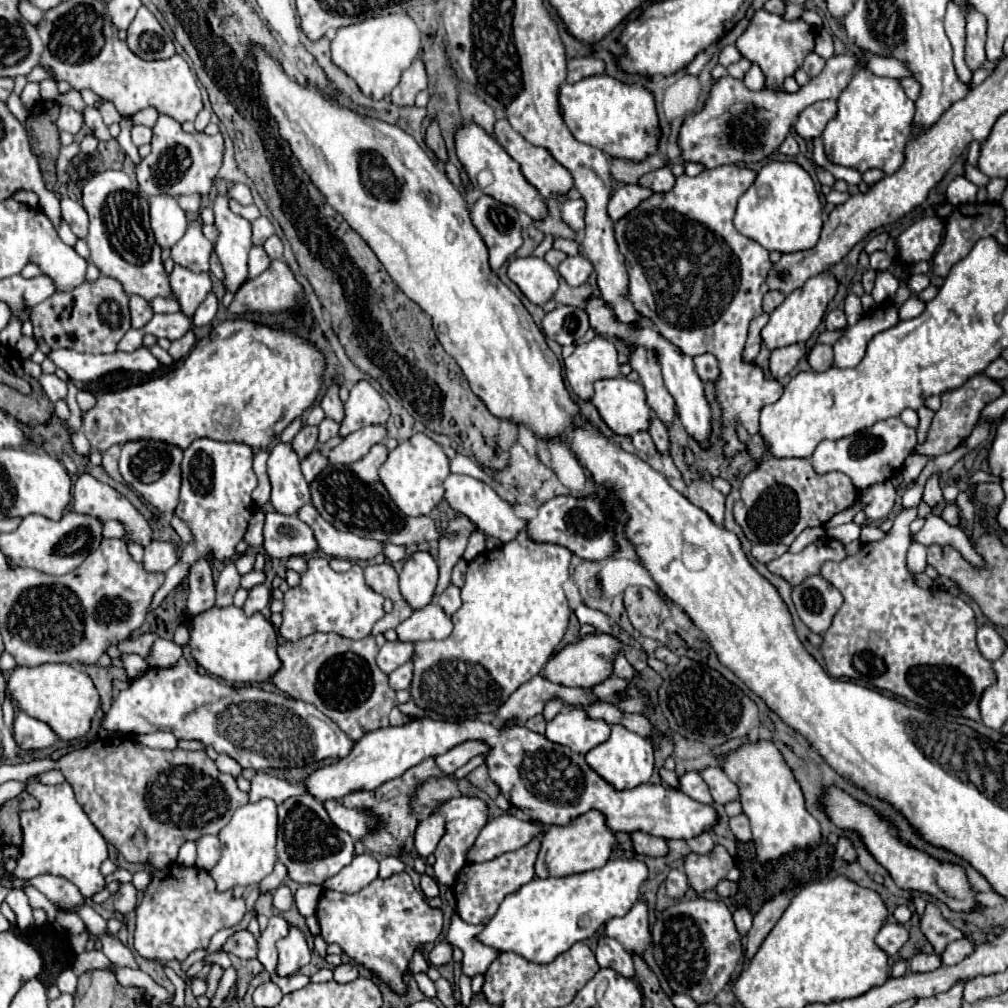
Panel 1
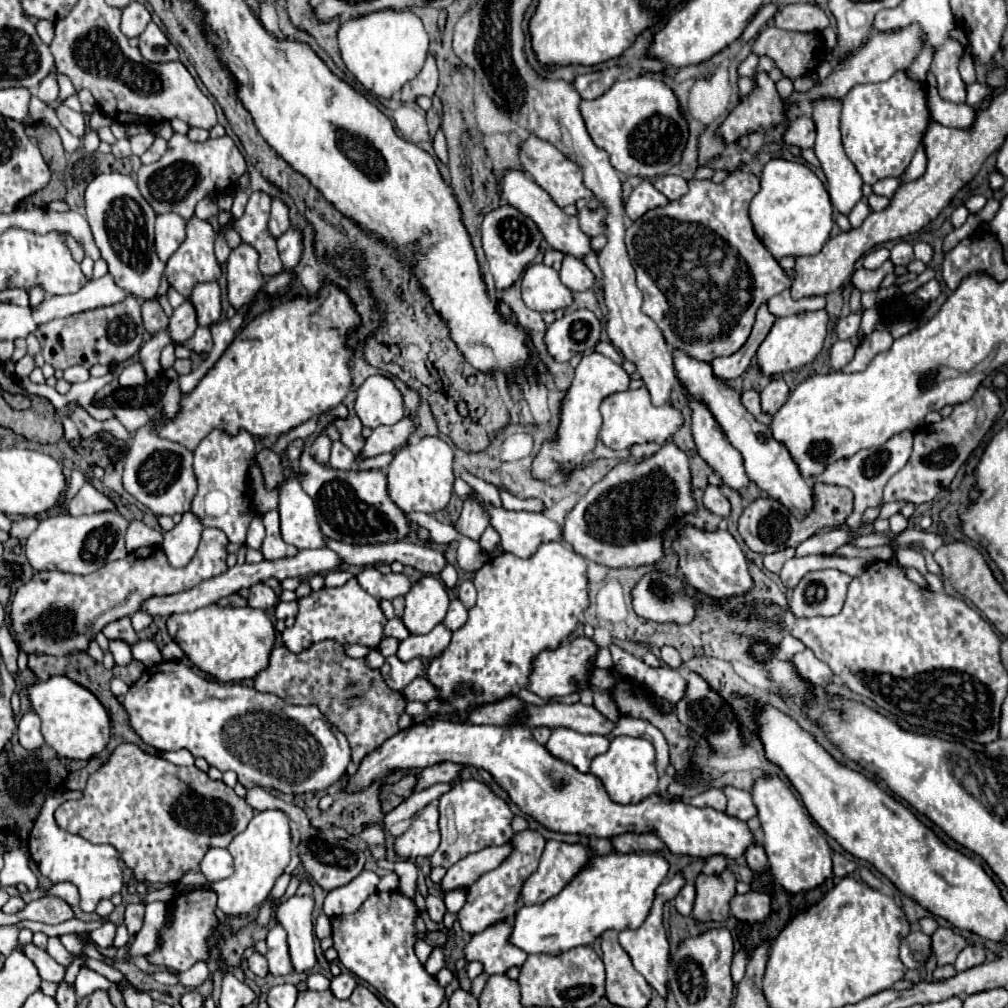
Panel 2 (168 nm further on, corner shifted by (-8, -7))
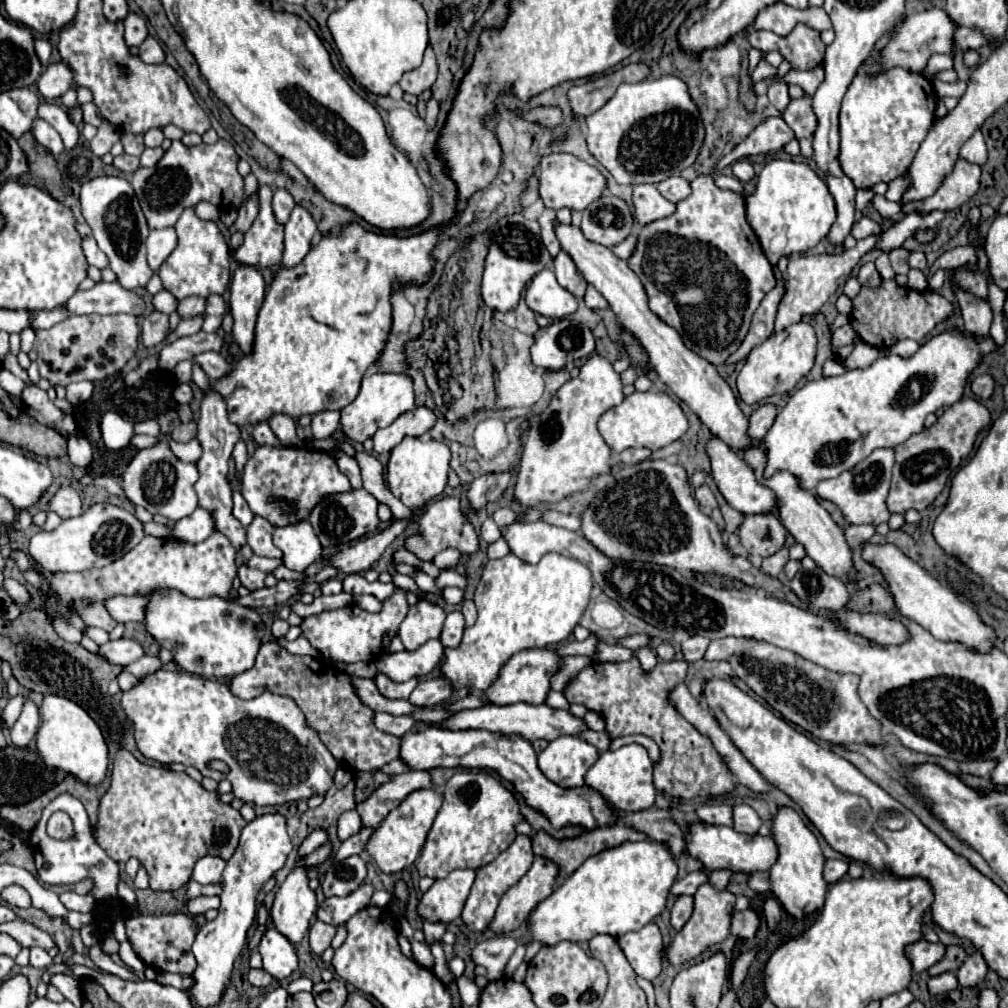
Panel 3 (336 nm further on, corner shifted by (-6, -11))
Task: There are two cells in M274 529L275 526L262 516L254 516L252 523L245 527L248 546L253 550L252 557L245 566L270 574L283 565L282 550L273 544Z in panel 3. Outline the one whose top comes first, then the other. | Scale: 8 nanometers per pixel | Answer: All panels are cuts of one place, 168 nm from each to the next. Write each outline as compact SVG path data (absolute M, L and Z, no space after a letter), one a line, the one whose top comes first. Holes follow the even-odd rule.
M254 516L252 523L245 527L248 546L256 555L266 558L281 559L282 550L273 544L275 526L262 516Z
M253 553L252 557L248 560L248 562L246 562L245 566L249 566L249 568L257 568L258 570L261 570L261 572L270 574L280 565L283 565L281 559L266 558Z

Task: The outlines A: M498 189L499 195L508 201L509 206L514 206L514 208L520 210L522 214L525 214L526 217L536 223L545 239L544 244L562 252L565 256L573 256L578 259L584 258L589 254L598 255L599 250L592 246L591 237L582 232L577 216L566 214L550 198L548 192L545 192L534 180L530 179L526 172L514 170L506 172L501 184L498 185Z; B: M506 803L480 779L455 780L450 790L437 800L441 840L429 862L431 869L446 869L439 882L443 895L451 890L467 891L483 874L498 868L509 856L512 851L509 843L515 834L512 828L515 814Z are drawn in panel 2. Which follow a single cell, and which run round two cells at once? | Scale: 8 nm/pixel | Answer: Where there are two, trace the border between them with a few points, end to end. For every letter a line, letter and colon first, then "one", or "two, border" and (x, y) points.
A: one
B: two, border (508, 843), (489, 845), (468, 853), (446, 869)

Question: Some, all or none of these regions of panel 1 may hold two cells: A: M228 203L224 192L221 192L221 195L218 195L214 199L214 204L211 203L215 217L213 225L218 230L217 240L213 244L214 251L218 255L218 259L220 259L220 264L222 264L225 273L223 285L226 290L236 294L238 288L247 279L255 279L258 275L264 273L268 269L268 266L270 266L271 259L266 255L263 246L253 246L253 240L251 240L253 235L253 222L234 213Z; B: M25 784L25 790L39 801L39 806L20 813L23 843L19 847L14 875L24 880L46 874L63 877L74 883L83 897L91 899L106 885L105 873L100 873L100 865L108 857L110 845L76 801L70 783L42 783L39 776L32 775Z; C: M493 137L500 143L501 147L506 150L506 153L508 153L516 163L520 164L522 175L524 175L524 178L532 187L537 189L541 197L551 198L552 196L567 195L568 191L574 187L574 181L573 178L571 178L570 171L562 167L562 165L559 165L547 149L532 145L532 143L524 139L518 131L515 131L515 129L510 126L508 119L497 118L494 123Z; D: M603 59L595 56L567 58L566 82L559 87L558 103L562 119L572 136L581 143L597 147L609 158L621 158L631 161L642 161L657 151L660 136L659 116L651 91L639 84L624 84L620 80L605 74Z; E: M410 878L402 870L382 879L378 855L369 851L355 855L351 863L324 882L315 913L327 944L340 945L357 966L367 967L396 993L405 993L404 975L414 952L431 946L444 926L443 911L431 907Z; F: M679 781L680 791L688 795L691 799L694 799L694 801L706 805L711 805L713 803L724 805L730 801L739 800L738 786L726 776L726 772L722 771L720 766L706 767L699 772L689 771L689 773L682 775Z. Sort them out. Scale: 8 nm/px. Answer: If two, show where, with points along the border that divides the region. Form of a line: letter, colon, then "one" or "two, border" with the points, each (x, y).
A: two, border (252, 245), (248, 251), (246, 262), (247, 278)
B: one
C: one
D: two, border (604, 74), (585, 76), (573, 83), (566, 82)
E: two, border (378, 877), (356, 892), (346, 893), (332, 888), (323, 888)
F: two, border (699, 771), (699, 775), (707, 786), (714, 802)

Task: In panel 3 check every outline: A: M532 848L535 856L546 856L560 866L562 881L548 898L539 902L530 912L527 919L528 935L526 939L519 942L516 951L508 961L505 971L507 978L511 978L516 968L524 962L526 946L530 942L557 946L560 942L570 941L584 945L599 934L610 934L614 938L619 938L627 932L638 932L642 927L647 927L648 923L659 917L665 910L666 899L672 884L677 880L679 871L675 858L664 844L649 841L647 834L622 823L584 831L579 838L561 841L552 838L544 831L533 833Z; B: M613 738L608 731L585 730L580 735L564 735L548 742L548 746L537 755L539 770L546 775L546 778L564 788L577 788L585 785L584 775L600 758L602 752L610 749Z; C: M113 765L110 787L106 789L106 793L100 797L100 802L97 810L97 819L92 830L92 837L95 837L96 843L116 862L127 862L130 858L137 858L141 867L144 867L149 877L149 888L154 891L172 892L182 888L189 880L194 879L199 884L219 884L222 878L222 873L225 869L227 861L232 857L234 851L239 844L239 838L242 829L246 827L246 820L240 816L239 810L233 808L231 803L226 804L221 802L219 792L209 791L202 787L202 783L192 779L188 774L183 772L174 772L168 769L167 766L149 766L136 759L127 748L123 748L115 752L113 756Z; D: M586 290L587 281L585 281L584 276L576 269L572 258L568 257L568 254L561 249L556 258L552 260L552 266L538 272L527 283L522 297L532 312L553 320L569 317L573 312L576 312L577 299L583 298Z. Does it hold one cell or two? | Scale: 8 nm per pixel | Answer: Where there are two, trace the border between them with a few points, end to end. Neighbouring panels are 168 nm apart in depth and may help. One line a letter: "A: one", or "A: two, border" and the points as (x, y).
A: two, border (648, 841), (625, 841), (620, 845), (599, 851), (590, 855), (567, 876), (562, 878)
B: two, border (578, 736), (590, 742), (600, 753)
C: two, border (226, 861), (219, 855), (202, 855), (194, 863), (191, 878)
D: two, border (552, 266), (551, 268), (556, 280), (576, 299)

